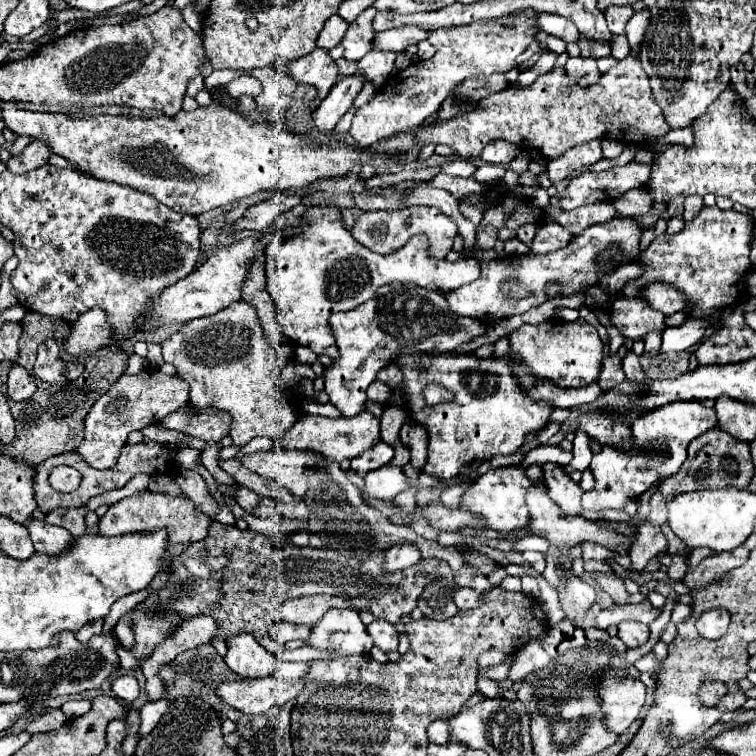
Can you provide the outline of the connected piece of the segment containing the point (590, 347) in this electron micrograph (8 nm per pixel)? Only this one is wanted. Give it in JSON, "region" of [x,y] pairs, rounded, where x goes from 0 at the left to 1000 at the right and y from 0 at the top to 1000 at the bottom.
{"region":[[[771,419],[761,427],[747,427],[739,422],[726,422],[713,430],[692,430],[673,443],[676,475],[700,485],[708,504],[729,504],[742,515],[763,515],[790,504],[792,483],[798,475],[798,451],[790,435],[779,430]]]}

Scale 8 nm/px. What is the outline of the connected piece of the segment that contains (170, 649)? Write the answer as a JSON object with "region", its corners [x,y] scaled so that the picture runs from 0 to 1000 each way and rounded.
{"region":[[[263,813],[263,816],[247,819],[229,840],[221,840],[224,845],[218,845],[210,856],[205,856],[205,861],[200,864],[200,872],[189,872],[184,882],[194,898],[192,911],[200,927],[208,927],[216,922],[216,901],[210,896],[210,885],[224,874],[229,874],[237,864],[253,856],[276,851],[282,837],[287,837],[287,827],[279,821],[279,816]]]}

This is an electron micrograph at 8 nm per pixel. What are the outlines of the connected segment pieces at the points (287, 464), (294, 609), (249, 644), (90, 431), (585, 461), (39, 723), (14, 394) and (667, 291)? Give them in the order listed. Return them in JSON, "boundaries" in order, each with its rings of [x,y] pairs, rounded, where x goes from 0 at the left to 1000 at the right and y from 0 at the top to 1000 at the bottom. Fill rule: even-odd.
{"boundaries":[[[[351,597],[321,604],[319,610],[335,626],[361,634],[380,644],[388,655],[406,652],[403,620],[419,618],[422,604],[414,597]]],[[[411,787],[377,795],[369,806],[369,813],[380,824],[398,824],[414,829],[440,803],[464,803],[464,798],[446,787]]],[[[316,837],[303,845],[300,856],[298,877],[308,890],[327,898],[343,898],[366,890],[369,872],[348,858],[335,840]]],[[[187,491],[184,496],[160,496],[147,515],[126,530],[120,544],[112,552],[112,583],[102,591],[102,599],[126,620],[147,620],[168,575],[173,570],[189,567],[194,562],[210,560],[218,549],[237,544],[250,533],[250,512],[234,496],[216,496],[210,491]]],[[[763,570],[761,583],[758,583],[758,607],[753,610],[753,615],[742,615],[742,620],[753,628],[758,623],[774,623],[782,612],[784,597],[779,594],[779,575],[771,570]]],[[[73,938],[73,940],[65,940],[65,943],[49,948],[46,954],[41,954],[38,962],[36,962],[36,967],[41,967],[41,972],[44,972],[44,970],[73,967],[73,964],[78,964],[86,954],[89,954],[89,948],[83,946],[83,940],[81,940],[81,938]]],[[[25,491],[28,499],[12,499],[9,504],[9,525],[17,530],[33,530],[46,520],[46,501],[36,496],[36,491]]],[[[864,374],[856,382],[853,396],[880,417],[890,417],[909,406],[909,396],[903,396],[903,390],[898,390],[898,385],[893,385],[882,374]]]]}

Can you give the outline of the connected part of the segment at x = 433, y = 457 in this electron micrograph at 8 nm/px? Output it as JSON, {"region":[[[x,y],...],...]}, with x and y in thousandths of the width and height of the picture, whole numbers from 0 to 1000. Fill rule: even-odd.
{"region":[[[552,467],[552,470],[530,472],[528,480],[533,485],[533,496],[538,504],[538,546],[552,562],[560,562],[565,570],[567,604],[565,604],[565,615],[560,618],[560,623],[578,634],[599,634],[610,626],[612,615],[620,615],[628,610],[647,610],[657,602],[684,599],[700,573],[708,573],[726,560],[729,544],[734,541],[729,533],[705,530],[689,515],[684,499],[681,499],[681,491],[679,491],[679,480],[668,478],[668,475],[655,475],[655,472],[634,475],[626,467],[618,467],[618,470],[586,467],[586,470],[575,470],[575,472]],[[565,507],[586,509],[589,515],[599,517],[602,528],[594,533],[581,533],[581,536],[567,538],[557,520]]]}

